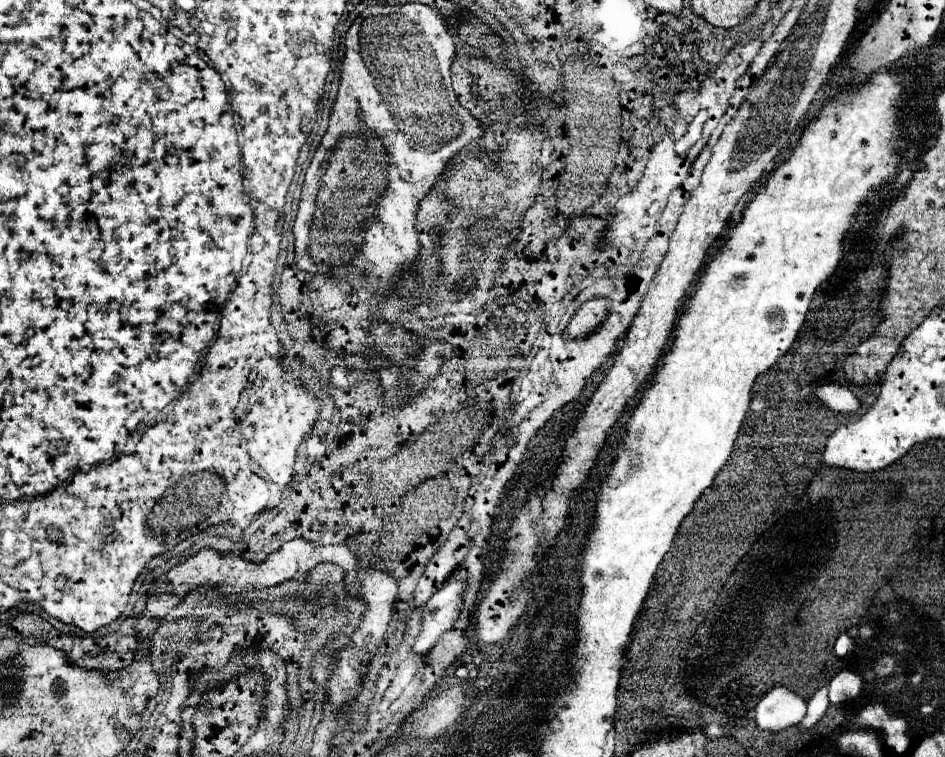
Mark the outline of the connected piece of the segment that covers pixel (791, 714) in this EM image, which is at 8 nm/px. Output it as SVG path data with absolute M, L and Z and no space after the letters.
M773 687L755 707L755 723L759 731L779 733L803 719L805 701L787 687Z

